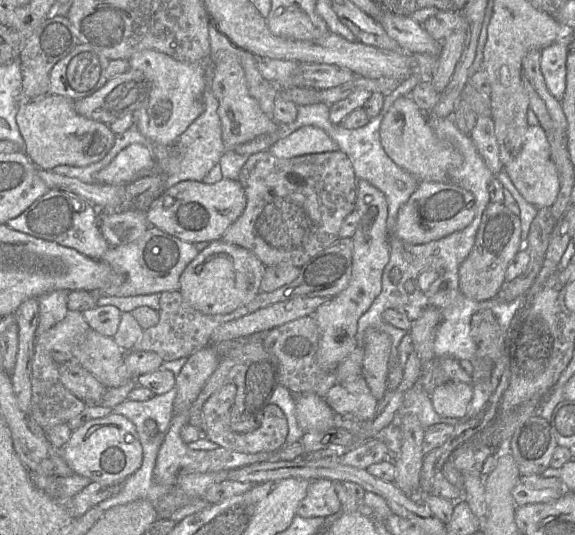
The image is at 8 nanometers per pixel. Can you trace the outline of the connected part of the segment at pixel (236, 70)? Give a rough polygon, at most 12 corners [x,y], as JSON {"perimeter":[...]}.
{"perimeter":[[218,54],[210,90],[218,99],[224,151],[279,123],[250,95],[232,54]]}

